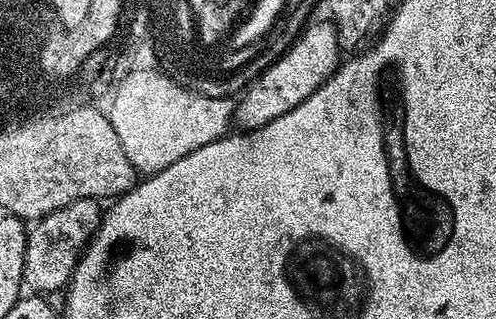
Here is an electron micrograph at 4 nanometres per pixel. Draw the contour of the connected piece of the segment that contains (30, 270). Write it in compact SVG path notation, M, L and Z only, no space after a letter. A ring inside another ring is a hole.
M78 200L53 210L53 214L42 216L30 225L25 246L24 285L35 294L62 293L71 282L71 275L77 266L84 248L91 243L91 237L99 228L101 219L99 200Z

